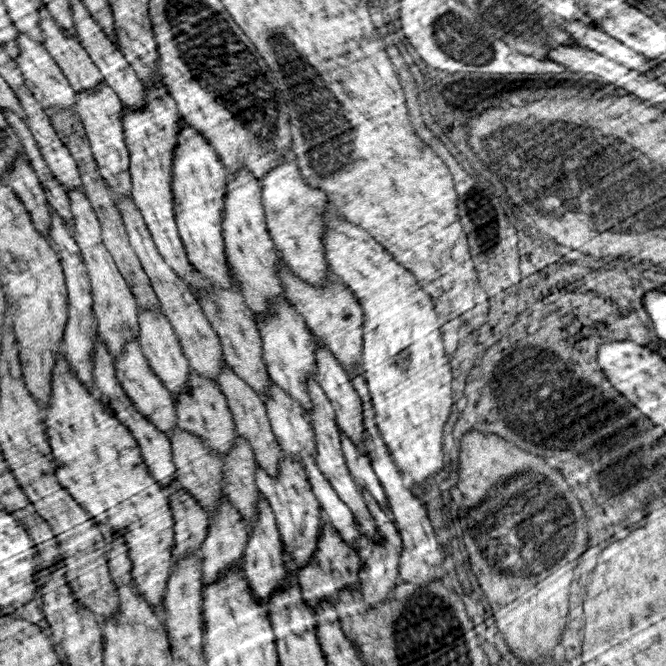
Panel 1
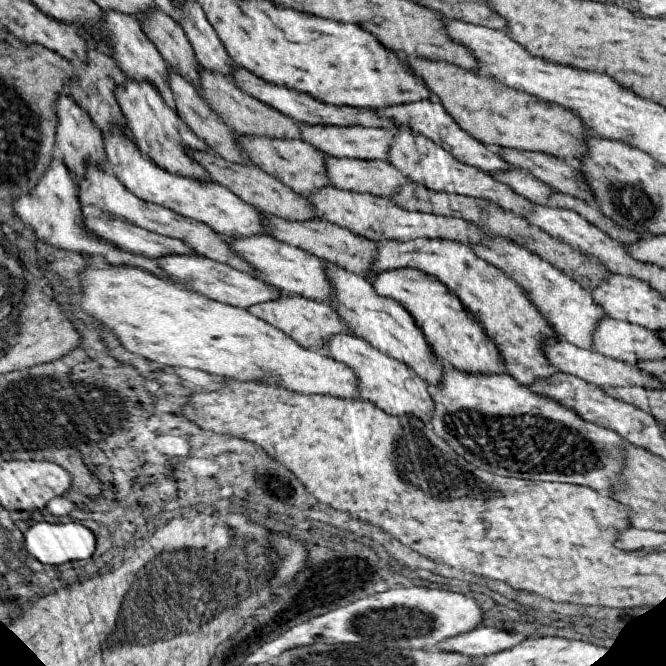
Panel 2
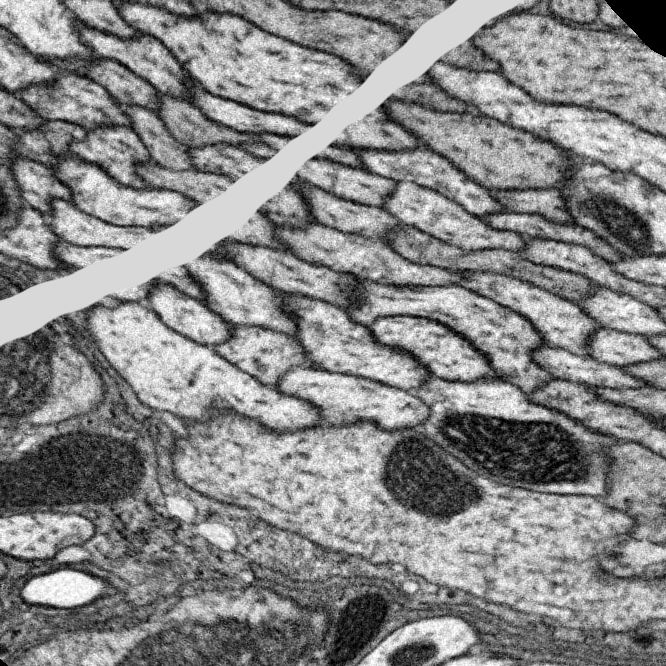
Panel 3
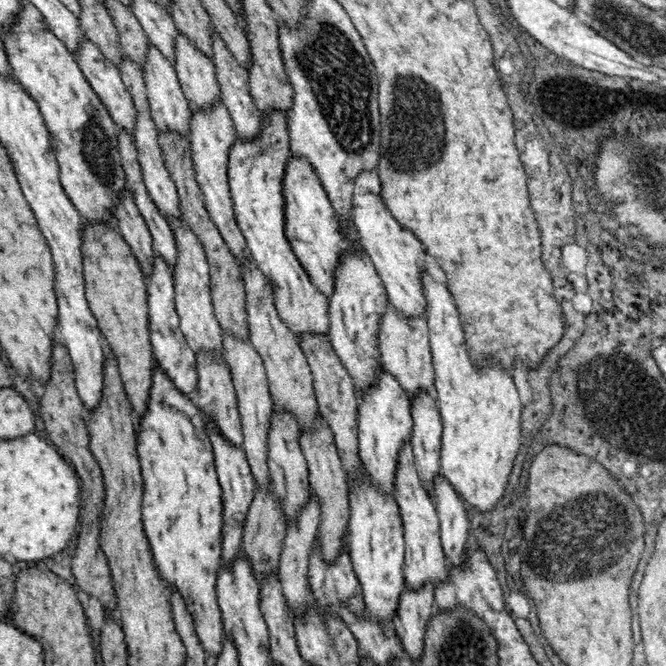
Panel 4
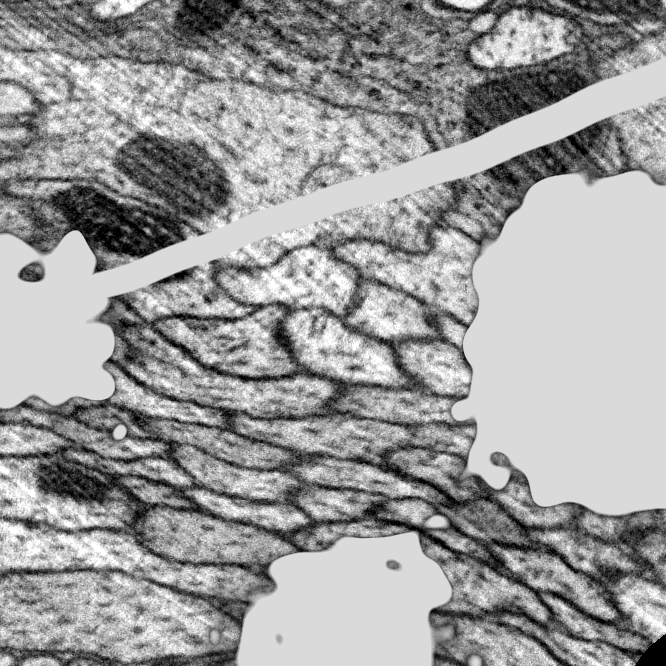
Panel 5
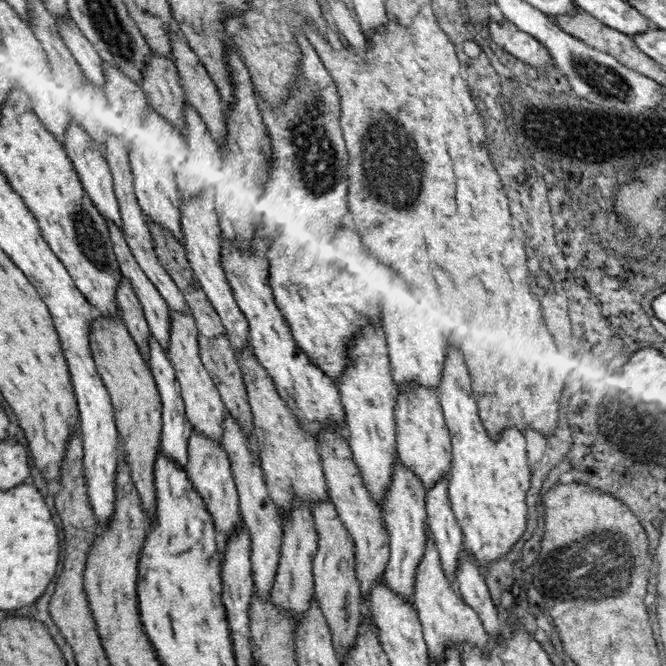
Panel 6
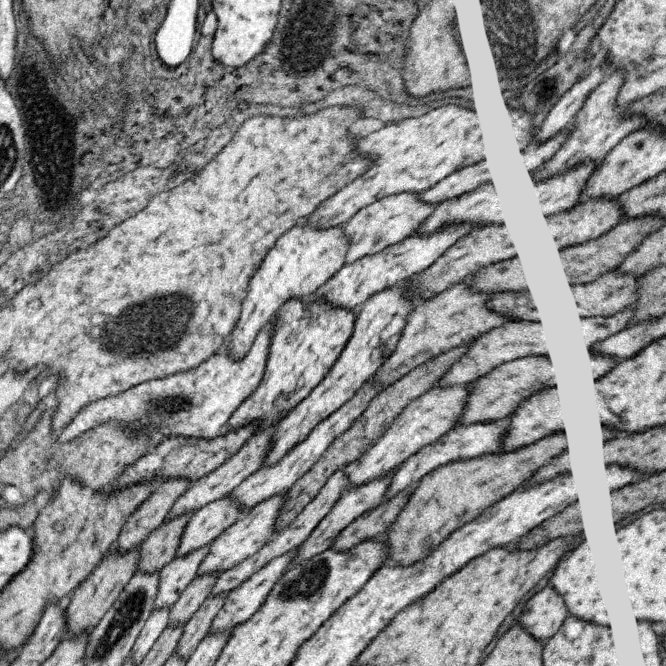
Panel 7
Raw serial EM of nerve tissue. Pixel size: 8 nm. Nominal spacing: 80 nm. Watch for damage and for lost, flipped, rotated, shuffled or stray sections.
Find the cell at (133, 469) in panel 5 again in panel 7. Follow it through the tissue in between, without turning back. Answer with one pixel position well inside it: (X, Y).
(357, 500)

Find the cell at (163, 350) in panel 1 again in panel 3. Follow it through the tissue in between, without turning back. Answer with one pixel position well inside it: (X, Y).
(345, 215)

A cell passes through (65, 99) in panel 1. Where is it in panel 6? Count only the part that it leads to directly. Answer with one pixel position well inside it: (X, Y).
(157, 195)

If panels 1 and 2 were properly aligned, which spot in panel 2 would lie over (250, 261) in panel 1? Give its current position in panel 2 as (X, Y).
(394, 324)

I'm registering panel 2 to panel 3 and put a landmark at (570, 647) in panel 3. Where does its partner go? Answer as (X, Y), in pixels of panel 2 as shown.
(559, 621)

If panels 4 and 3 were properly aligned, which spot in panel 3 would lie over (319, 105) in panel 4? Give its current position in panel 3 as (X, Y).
(497, 416)

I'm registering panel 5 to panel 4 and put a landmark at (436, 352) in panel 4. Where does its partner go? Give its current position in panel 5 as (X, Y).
(379, 278)

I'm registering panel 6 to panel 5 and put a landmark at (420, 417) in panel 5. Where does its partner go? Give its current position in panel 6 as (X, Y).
(339, 483)

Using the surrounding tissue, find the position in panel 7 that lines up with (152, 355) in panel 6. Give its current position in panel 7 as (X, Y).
(388, 502)

